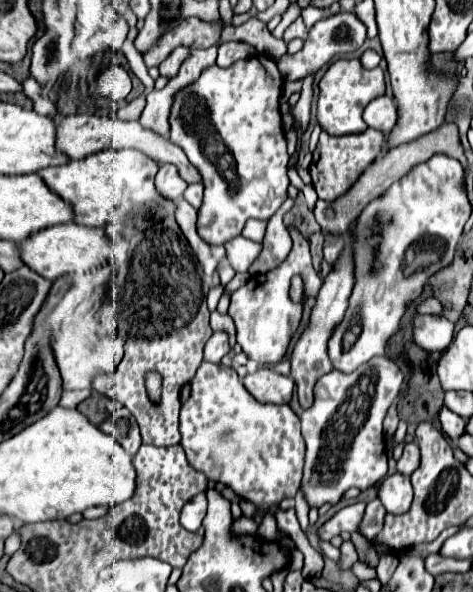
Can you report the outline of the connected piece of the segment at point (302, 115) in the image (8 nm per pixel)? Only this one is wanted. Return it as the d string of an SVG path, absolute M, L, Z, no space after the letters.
M309 75L309 77L303 81L301 99L299 99L299 103L293 107L293 115L295 115L295 119L297 119L297 121L301 121L303 129L305 129L305 127L307 127L307 123L309 123L309 105L311 105L311 97L313 97L311 83L313 83L313 75Z

